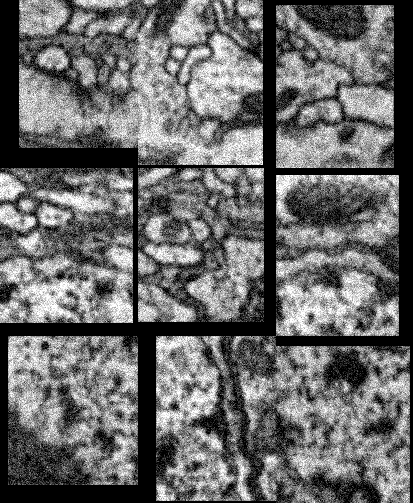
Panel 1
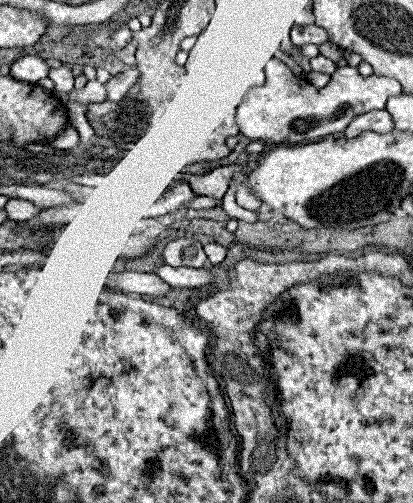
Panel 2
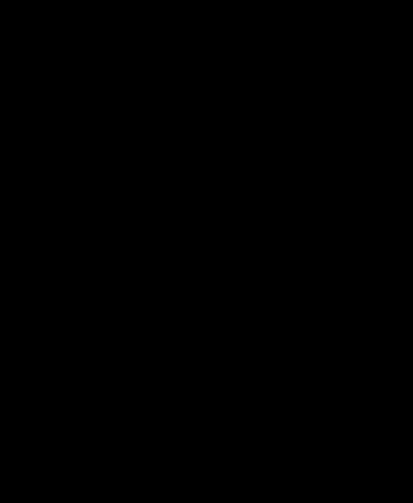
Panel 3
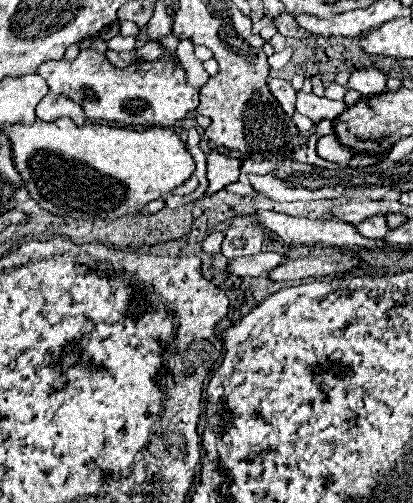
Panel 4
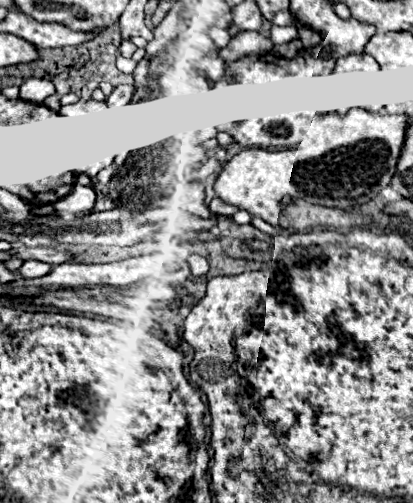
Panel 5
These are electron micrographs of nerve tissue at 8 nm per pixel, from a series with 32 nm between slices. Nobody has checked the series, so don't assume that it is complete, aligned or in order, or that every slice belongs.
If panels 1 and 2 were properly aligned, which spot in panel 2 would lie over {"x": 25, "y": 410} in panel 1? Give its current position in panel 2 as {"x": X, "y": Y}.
{"x": 22, "y": 438}

